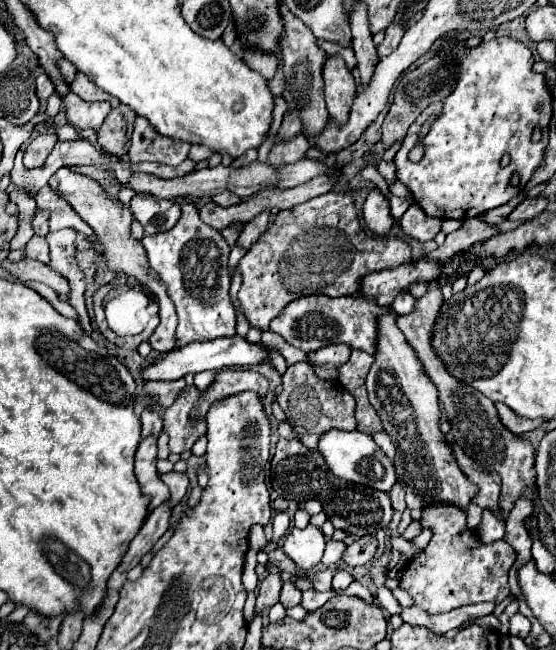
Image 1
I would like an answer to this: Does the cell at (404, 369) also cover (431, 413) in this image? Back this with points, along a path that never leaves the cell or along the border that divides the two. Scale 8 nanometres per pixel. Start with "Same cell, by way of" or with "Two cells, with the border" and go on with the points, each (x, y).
Same cell, by way of (409, 393)

